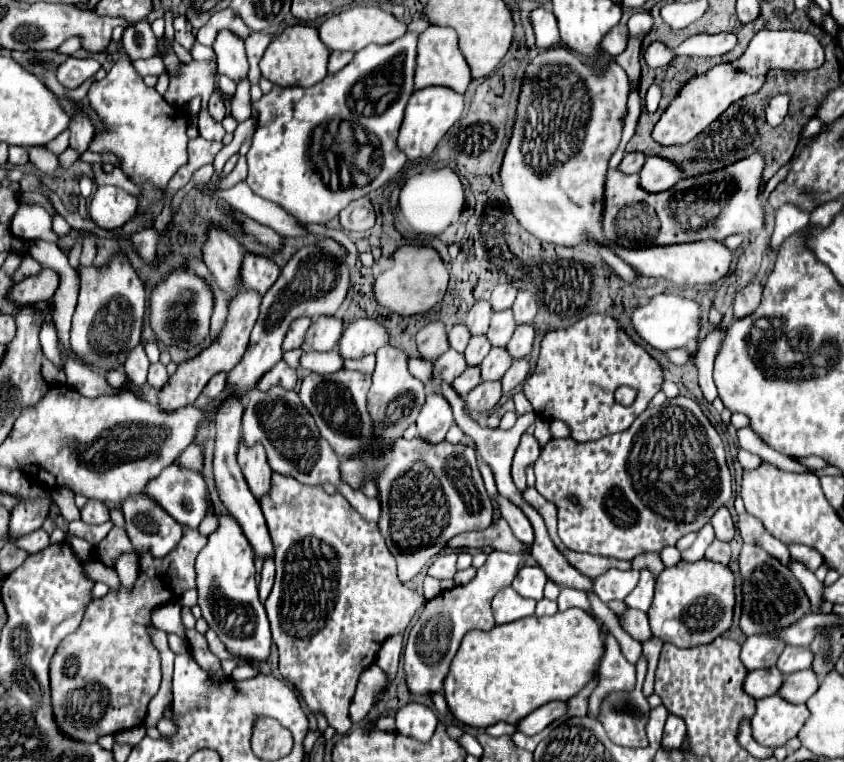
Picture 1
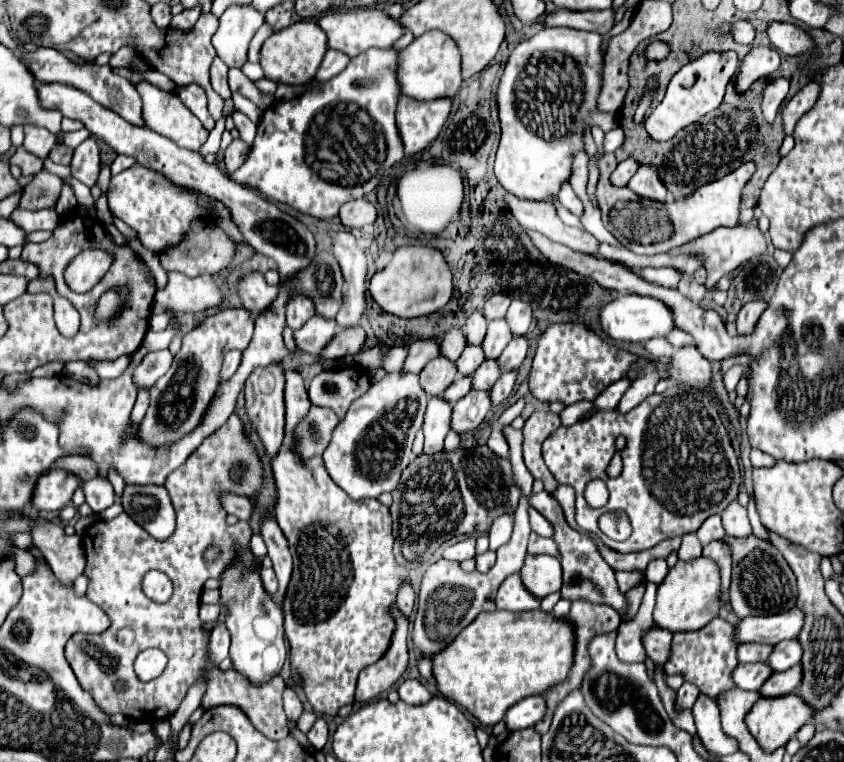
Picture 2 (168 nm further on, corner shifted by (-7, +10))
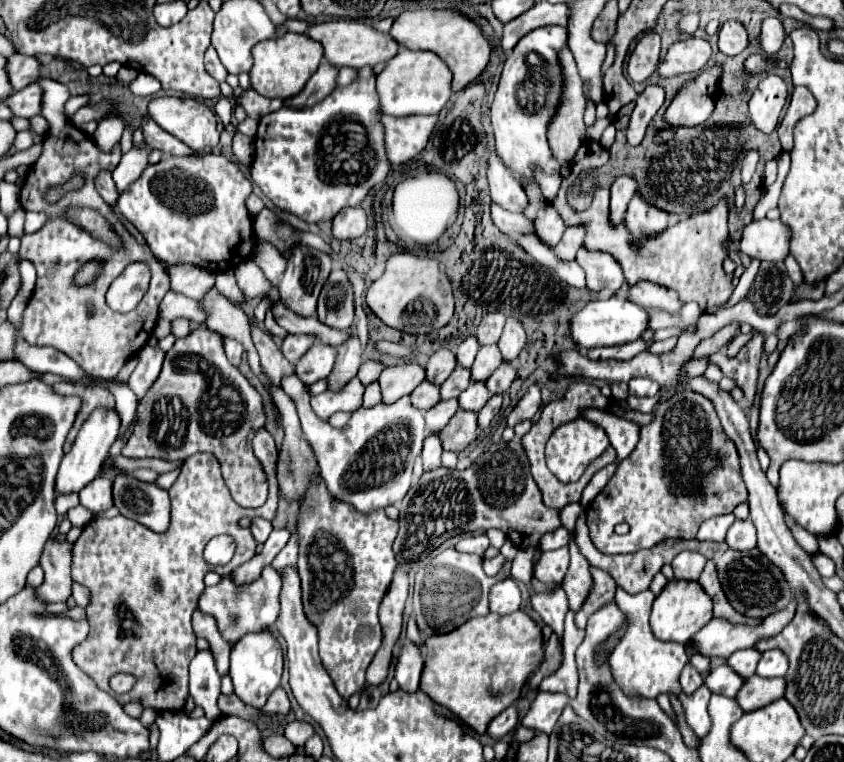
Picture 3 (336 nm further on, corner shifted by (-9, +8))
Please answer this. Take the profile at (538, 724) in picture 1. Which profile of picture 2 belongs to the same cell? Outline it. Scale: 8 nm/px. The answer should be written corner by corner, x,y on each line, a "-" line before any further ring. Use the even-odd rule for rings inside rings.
532,696
532,698
524,698
524,702
518,702
516,706
512,706
512,710
508,710
504,722
508,726
508,730
522,730
522,728
530,728
536,722
540,722
546,714
546,700
542,696

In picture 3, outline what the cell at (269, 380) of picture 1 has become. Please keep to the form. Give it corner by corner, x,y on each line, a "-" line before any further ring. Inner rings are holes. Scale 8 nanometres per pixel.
318,480
304,498
298,520
300,534
300,558
298,574
302,578
302,602
310,622
318,628
320,636
320,660
334,680
334,686
342,698
350,698
364,684
364,674
374,654
380,648
382,628
378,622
378,606
392,582
396,558
392,544
398,532
398,522
390,520
384,512
370,512
370,516
358,516
348,504
338,504
326,496
324,480

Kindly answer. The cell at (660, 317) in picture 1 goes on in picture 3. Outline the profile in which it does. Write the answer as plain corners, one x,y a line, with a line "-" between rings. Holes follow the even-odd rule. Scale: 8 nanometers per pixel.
616,296
610,300
596,300
586,304
578,314
570,318
568,324
570,324
570,338
576,344
576,348
590,350
596,346
616,346
638,340
640,334
648,328
648,316
638,304

